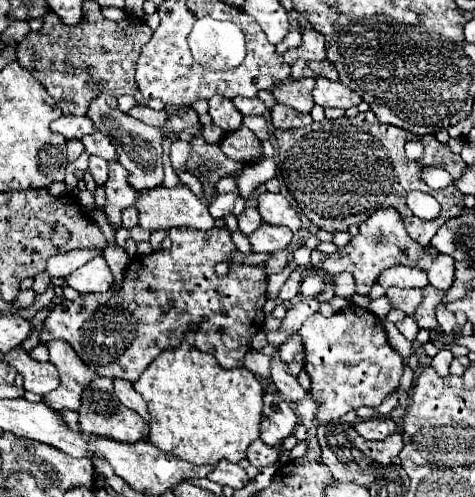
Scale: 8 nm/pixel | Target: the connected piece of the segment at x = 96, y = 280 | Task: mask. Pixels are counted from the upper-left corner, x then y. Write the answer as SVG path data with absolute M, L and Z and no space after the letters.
M94 257L66 277L68 285L80 293L104 293L112 287L114 277L104 257Z

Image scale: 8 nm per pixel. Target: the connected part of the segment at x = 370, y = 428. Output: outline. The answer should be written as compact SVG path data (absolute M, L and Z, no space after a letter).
M374 417L374 419L366 419L366 421L358 421L354 423L354 429L370 441L380 441L384 437L388 437L390 433L396 431L396 423L390 417Z

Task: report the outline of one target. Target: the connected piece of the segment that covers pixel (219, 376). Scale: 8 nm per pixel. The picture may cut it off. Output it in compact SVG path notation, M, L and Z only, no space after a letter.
M188 343L166 349L154 359L134 389L148 405L148 441L194 465L216 465L220 459L238 463L246 457L250 443L260 439L264 391L256 375L246 367L224 369L214 355L206 355Z

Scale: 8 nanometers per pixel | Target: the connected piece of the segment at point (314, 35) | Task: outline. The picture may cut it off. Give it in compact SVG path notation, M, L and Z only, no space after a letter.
M304 29L302 45L284 53L286 63L294 65L298 59L304 61L324 61L326 59L326 39L314 29Z

